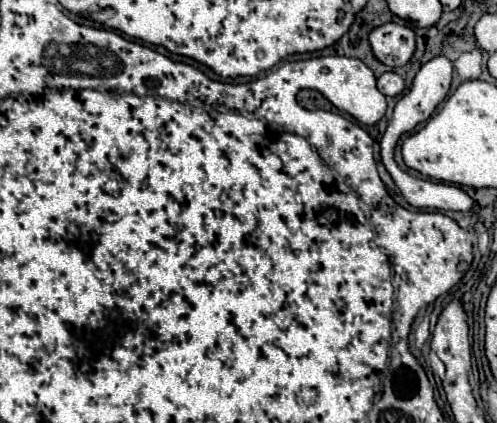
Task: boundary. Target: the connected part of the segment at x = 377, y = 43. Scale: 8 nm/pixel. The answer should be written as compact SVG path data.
M382 24L370 32L374 56L390 68L408 64L416 52L416 34L410 26Z

